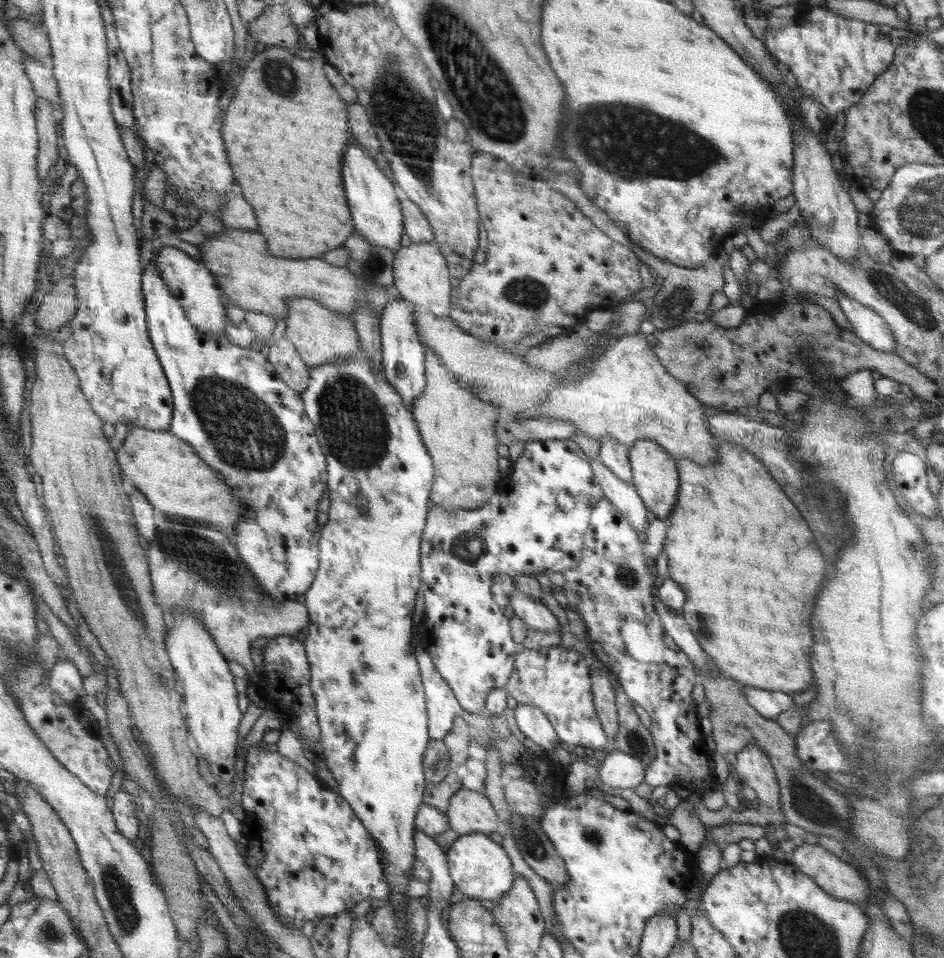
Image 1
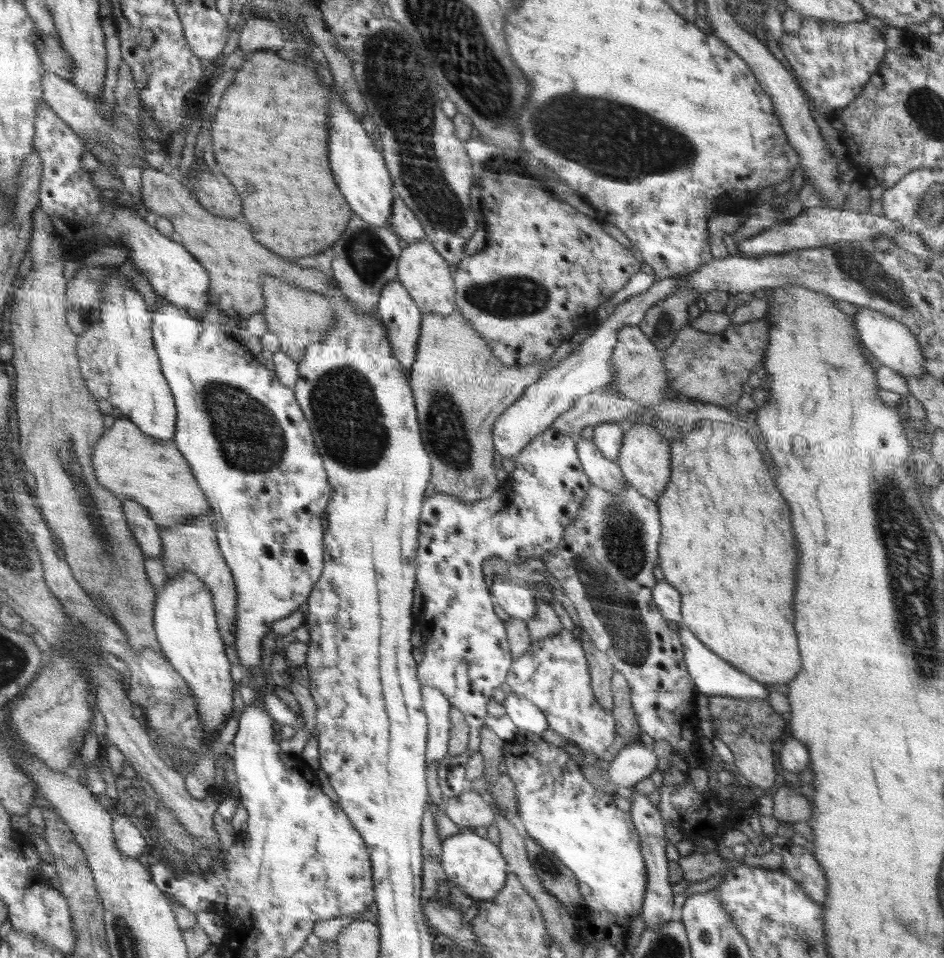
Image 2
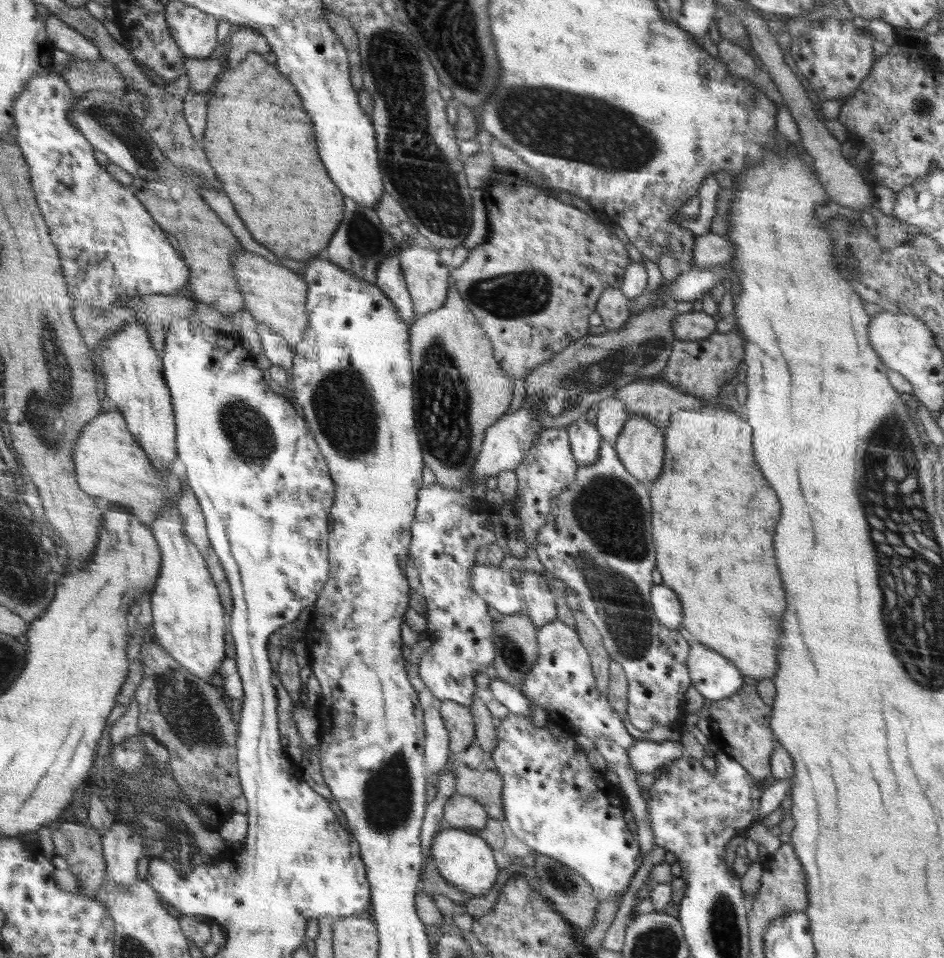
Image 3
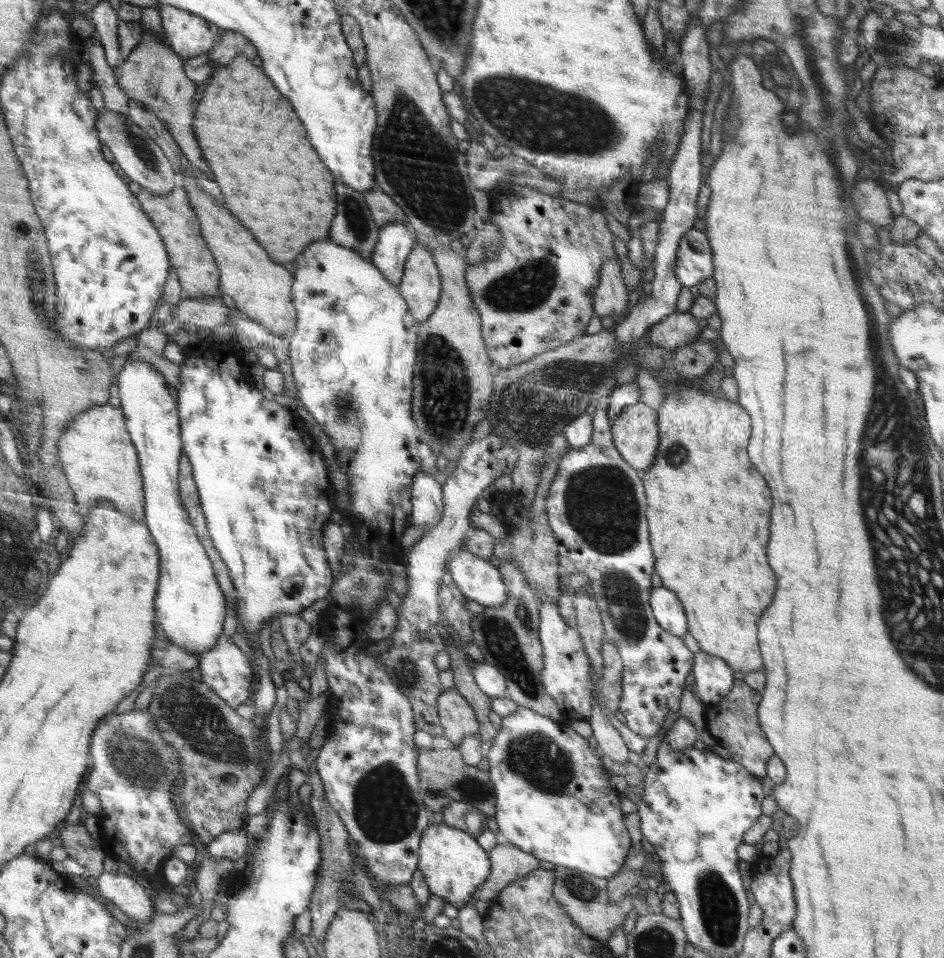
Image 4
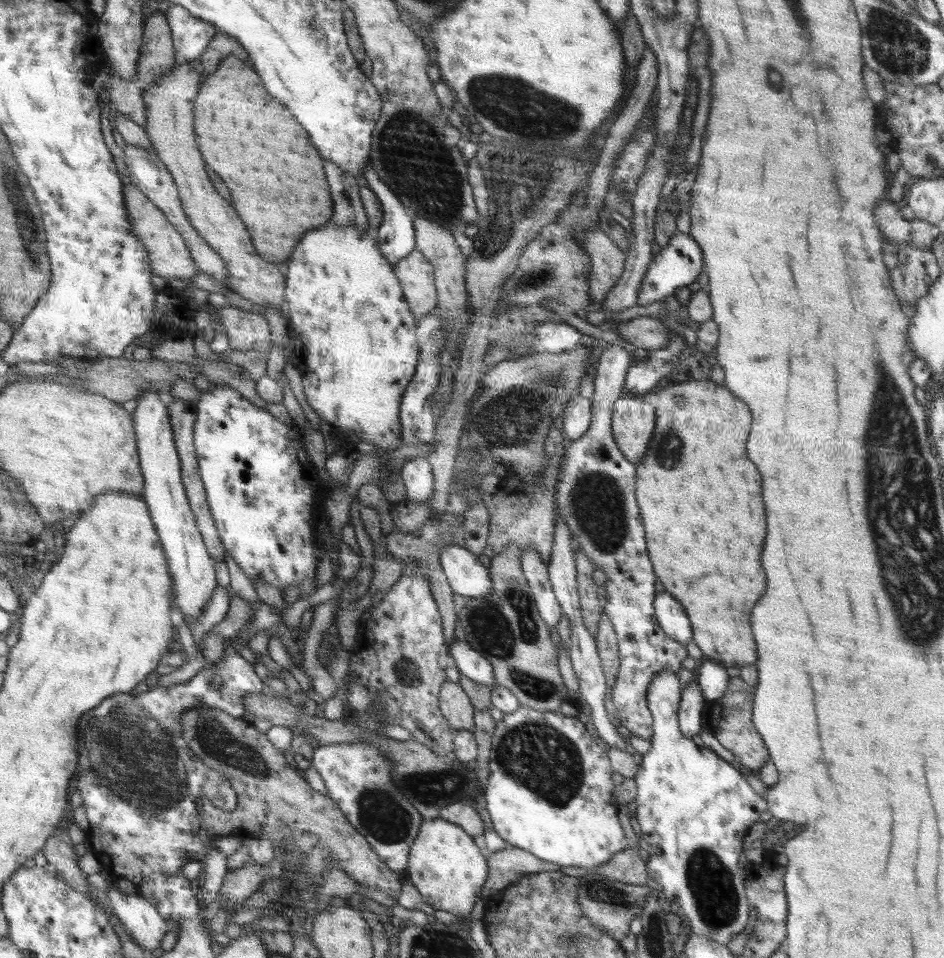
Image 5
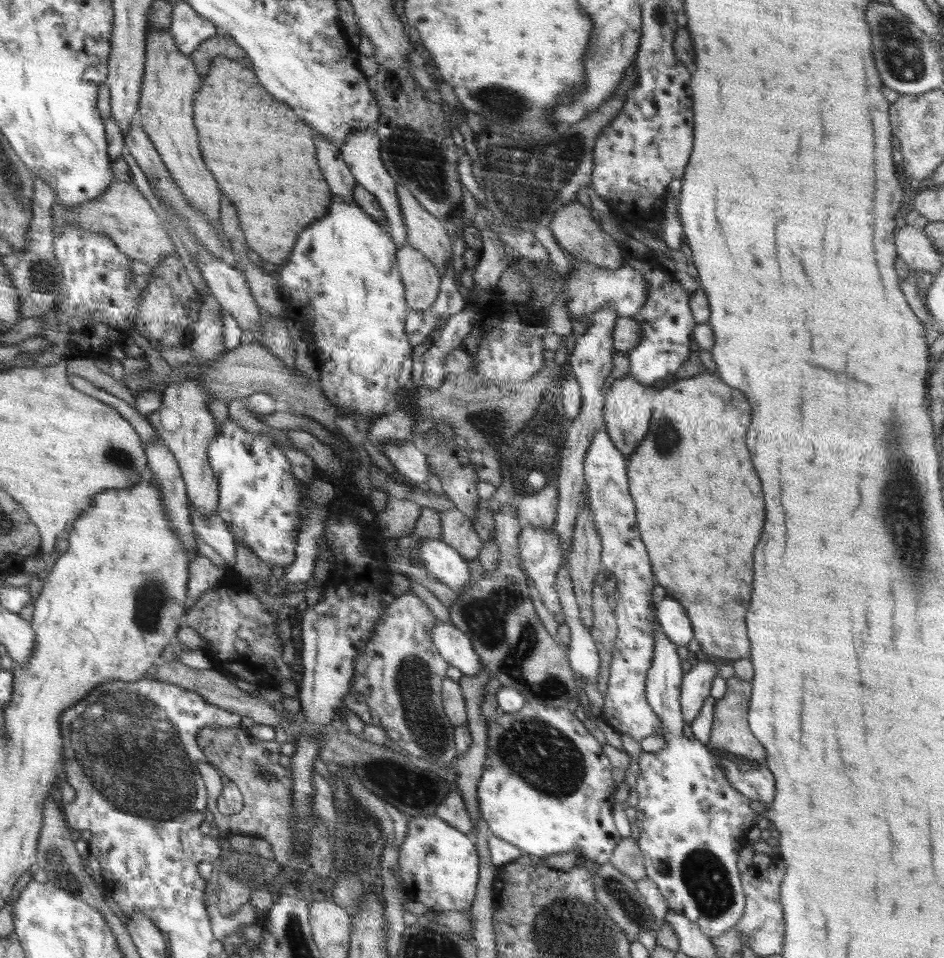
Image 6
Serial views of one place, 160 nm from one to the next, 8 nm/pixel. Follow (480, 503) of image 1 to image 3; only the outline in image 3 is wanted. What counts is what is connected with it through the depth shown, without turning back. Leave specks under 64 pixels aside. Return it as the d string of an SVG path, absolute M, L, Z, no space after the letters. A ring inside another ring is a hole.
M456 287L449 288L448 302L444 306L415 318L412 326L410 326L410 344L410 352L413 353L413 373L414 376L418 376L418 388L414 388L414 390L418 392L418 428L422 428L422 444L426 444L426 466L436 475L436 483L449 489L456 489L458 492L468 493L472 486L474 488L476 486L476 482L469 482L469 476L472 475L474 464L480 456L485 432L503 416L505 410L511 404L513 388L518 385L518 382L508 376L500 367L494 357L492 341L489 336L486 336L485 329L482 328L480 321L474 316L473 311L465 303L465 299Z

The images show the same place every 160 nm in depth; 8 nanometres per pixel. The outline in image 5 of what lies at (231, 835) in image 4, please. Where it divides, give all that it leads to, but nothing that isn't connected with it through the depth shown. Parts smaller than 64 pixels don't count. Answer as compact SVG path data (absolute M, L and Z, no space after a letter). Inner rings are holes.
M218 849L211 851L203 864L204 884L198 890L200 898L204 904L208 905L219 896L218 891L222 887L222 881L230 870L226 867L227 856L224 855L224 852L218 851Z

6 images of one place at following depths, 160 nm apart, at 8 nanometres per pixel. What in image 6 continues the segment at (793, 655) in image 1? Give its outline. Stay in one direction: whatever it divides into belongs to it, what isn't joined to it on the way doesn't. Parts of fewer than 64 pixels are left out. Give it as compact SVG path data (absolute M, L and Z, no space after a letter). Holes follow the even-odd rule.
M704 372L702 374L676 381L675 384L668 385L660 391L656 391L656 400L658 408L655 408L654 414L646 402L644 390L647 386L642 386L632 375L627 374L621 379L615 379L606 389L605 405L603 410L603 419L605 428L608 429L609 436L613 443L621 452L628 456L629 466L629 491L632 493L633 500L637 503L637 520L640 524L641 539L646 543L649 549L650 560L653 561L653 568L658 577L658 584L663 586L667 595L674 600L678 600L690 618L694 639L700 644L700 656L704 656L719 666L720 664L730 663L735 659L749 658L750 640L747 636L744 616L750 606L750 594L752 592L752 550L756 542L760 540L762 526L764 526L764 498L762 498L762 488L760 480L754 472L754 466L750 462L750 454L744 442L750 418L752 418L752 408L746 402L744 394L738 392L736 388L726 386L718 374L714 372Z

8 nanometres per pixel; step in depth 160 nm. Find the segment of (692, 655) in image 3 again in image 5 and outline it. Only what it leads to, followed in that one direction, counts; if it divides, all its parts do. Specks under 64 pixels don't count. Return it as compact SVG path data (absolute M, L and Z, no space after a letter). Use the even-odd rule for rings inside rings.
M705 658L698 663L696 680L706 703L720 698L726 692L730 679L720 663Z

